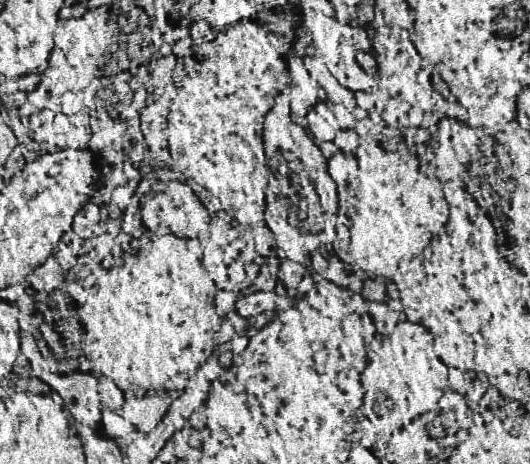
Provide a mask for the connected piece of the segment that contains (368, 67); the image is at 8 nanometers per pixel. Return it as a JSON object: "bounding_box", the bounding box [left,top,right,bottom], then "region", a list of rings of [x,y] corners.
{"bounding_box":[354,50,376,76],"region":[[[354,50],[354,56],[356,56],[356,62],[362,66],[362,70],[364,70],[368,76],[372,76],[372,74],[376,72],[376,62],[374,62],[374,58],[372,58],[368,52],[358,52],[358,50]]]}

